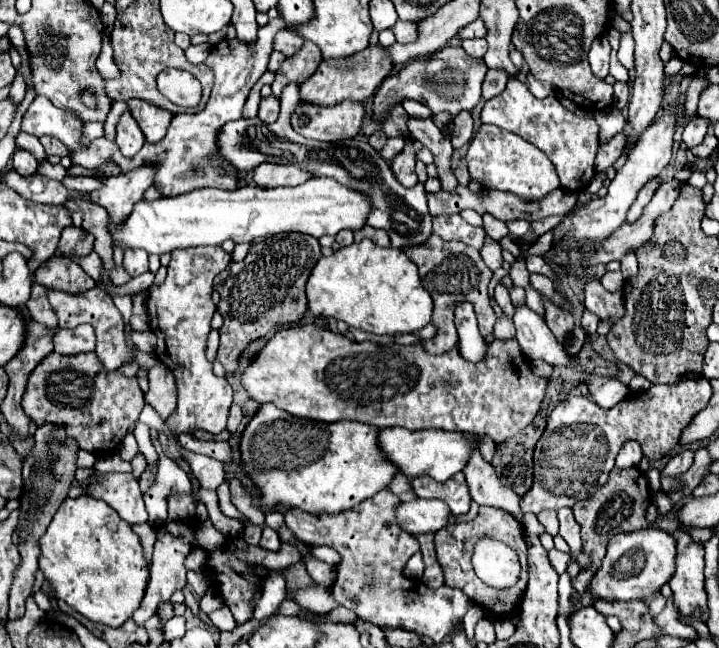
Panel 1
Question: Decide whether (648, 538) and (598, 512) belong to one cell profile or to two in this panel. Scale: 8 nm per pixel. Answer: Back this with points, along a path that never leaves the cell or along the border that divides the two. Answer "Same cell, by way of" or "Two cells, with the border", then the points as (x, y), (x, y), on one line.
Two cells, with the border (597, 573), (605, 558), (606, 548), (611, 537), (619, 533), (640, 532), (641, 529), (648, 529), (650, 526)

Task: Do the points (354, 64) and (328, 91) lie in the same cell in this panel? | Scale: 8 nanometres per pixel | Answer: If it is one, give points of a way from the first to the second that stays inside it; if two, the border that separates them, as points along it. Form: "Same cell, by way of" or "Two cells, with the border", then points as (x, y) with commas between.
Same cell, by way of (338, 77)

